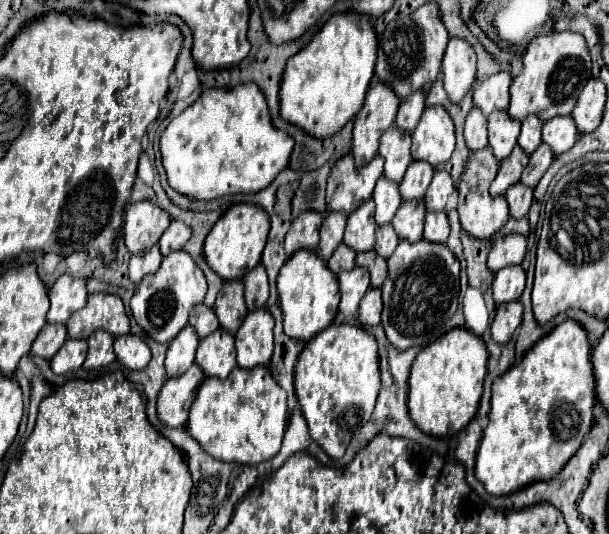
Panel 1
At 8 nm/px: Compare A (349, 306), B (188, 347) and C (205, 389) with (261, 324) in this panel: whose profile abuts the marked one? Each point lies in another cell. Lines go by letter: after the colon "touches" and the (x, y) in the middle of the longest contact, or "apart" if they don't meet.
A: apart
B: apart
C: touches (251, 367)

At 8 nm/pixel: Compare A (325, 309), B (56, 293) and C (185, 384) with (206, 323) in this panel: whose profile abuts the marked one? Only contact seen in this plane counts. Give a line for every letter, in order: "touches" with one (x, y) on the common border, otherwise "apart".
A: apart
B: apart
C: apart

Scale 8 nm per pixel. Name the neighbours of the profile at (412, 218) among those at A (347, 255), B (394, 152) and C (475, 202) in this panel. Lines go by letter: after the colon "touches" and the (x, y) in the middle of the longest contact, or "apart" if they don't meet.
A: apart
B: apart
C: apart

